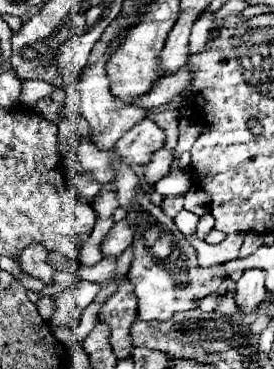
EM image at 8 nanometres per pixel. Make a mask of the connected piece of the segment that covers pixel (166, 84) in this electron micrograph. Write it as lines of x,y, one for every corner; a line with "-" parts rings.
187,66
181,67
175,74
161,78
157,82
157,86
153,90
149,90
149,94
145,98
133,98
133,106
141,106
141,108
153,108
153,106
161,106
167,104
171,98
185,91
191,84
191,71

